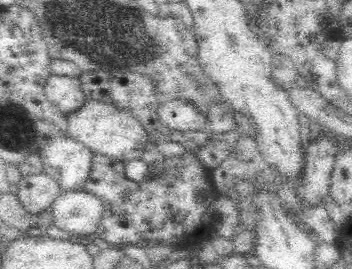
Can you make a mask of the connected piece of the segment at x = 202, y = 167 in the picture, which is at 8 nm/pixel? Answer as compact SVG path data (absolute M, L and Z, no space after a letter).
M183 150L181 155L170 158L165 152L155 156L155 170L150 178L142 182L132 182L124 176L121 161L109 156L93 153L88 180L82 184L82 191L97 196L103 205L103 216L92 237L92 246L116 245L118 247L139 245L148 240L158 240L166 244L198 244L206 240L218 221L218 212L208 208L208 200L216 198L219 191L212 180L212 169L208 168L195 152Z

